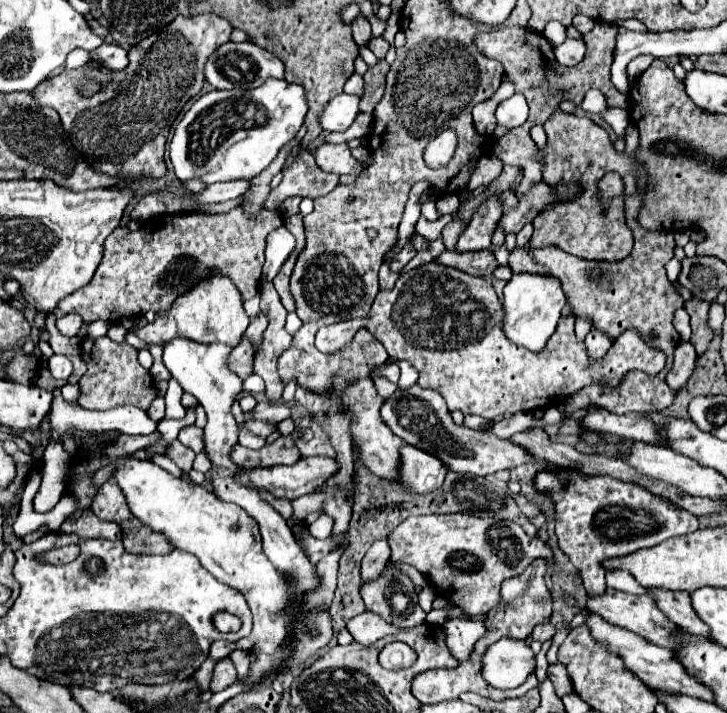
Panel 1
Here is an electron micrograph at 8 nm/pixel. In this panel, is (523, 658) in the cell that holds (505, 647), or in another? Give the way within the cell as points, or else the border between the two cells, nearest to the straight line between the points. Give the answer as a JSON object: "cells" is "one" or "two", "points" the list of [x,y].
{"cells":"one","points":[[515,654]]}

